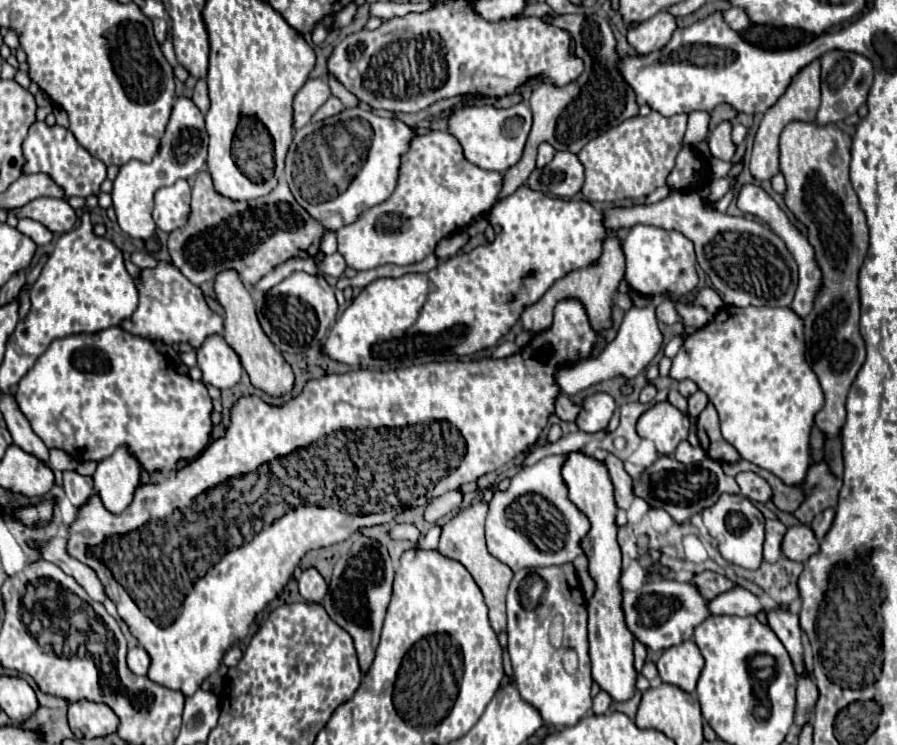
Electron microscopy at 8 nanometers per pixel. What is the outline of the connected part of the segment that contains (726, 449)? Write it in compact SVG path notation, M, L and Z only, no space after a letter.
M711 403L699 415L699 421L697 421L697 437L701 441L701 447L705 449L705 453L711 459L725 461L725 463L735 463L735 461L741 459L737 455L737 449L731 447L723 439L723 435L719 431L719 417L717 417L717 411L715 411L715 407Z

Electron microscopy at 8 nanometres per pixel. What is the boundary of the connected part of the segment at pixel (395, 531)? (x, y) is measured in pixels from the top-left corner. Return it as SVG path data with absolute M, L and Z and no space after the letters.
M399 524L389 532L389 537L393 540L408 540L412 543L417 543L420 535L420 531L413 524Z

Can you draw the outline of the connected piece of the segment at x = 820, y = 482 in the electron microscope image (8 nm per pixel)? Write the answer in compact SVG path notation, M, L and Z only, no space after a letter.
M815 463L807 473L803 489L807 491L807 499L795 511L795 517L801 523L809 525L817 513L825 511L827 507L837 507L841 481L829 473L825 463Z

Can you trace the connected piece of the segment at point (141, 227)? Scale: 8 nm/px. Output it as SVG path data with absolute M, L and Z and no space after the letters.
M179 97L173 105L173 113L169 119L169 125L165 129L165 135L161 139L161 147L151 163L141 161L129 161L121 167L115 183L113 183L113 209L117 213L119 227L133 239L151 239L155 235L155 221L151 217L153 211L153 195L159 187L173 185L177 179L187 179L195 173L199 173L205 167L207 159L207 131L201 111L195 107L195 103L187 97Z

